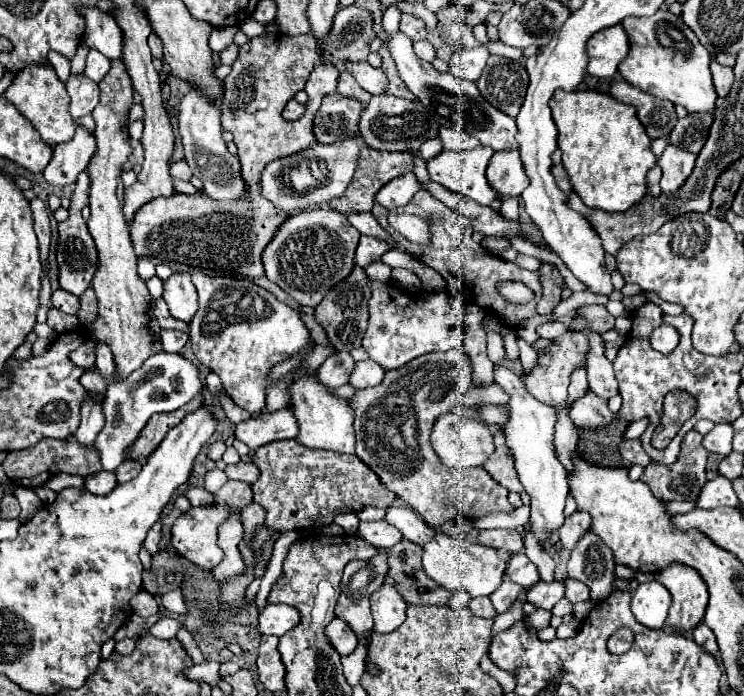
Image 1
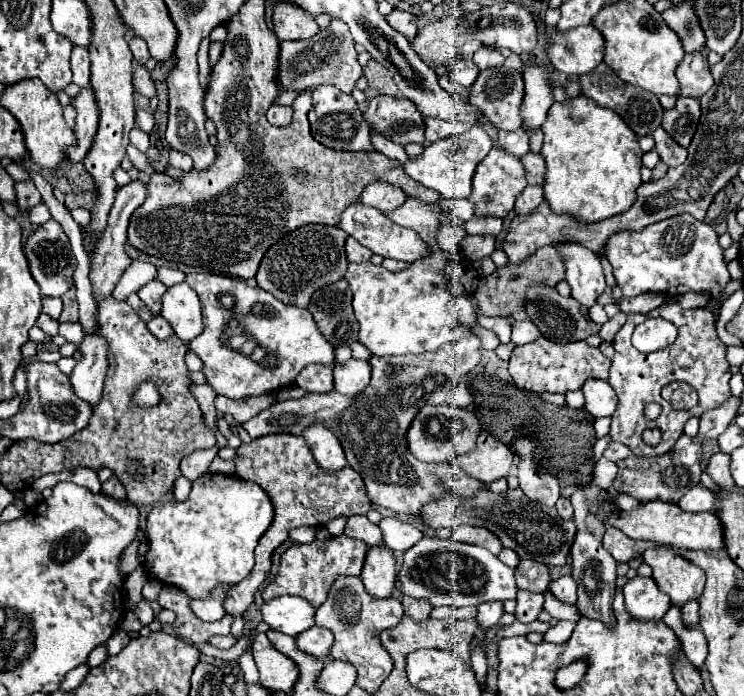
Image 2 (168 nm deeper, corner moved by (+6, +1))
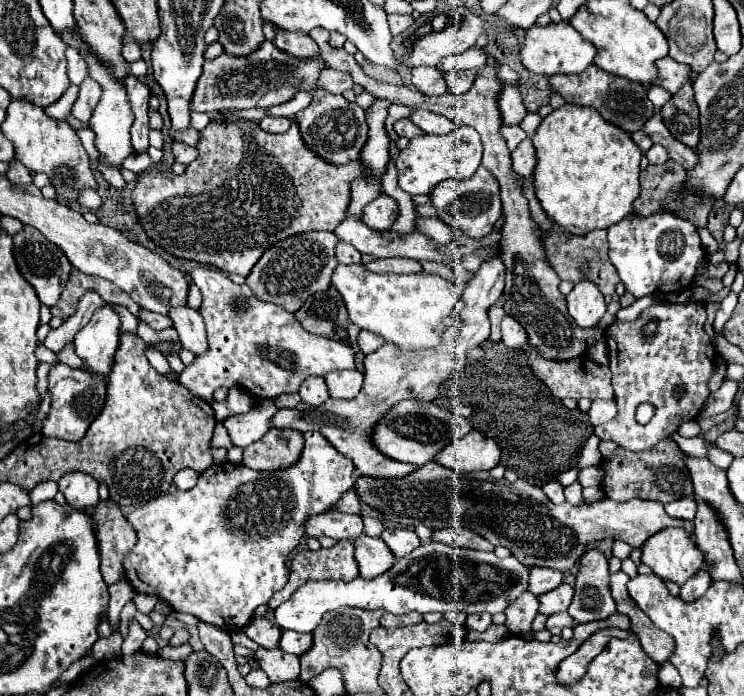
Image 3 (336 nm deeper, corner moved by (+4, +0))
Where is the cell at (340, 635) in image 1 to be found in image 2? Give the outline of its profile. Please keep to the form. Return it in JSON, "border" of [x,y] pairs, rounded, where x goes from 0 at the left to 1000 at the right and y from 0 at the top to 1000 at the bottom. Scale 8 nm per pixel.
{"border":[[[421,899],[405,911],[397,914],[399,920],[399,931],[415,943],[423,945],[437,945],[437,934],[442,934],[442,928],[448,925],[448,911],[442,911],[442,905]]]}

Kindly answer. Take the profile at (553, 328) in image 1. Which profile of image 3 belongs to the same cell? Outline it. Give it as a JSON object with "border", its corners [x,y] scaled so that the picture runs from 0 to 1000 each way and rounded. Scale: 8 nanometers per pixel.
{"border":[[[684,453],[673,461],[673,478],[676,478],[676,493],[687,501],[700,501],[708,493],[708,476]]]}

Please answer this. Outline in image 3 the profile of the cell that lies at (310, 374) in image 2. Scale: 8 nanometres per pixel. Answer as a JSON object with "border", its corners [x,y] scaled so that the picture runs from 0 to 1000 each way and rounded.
{"border":[[[418,542],[413,545],[405,559],[402,559],[402,568],[407,573],[407,579],[415,579],[415,582],[431,582],[442,573],[442,562],[440,562],[440,553],[437,553],[437,545],[434,542]]]}

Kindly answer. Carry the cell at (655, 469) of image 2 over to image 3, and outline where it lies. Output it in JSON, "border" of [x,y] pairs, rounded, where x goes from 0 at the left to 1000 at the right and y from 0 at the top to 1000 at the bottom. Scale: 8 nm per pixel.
{"border":[[[905,631],[888,634],[883,642],[862,651],[848,651],[837,642],[827,648],[824,657],[810,659],[813,685],[808,703],[824,720],[848,720],[848,717],[878,717],[888,723],[910,720],[918,714],[931,714],[931,694],[921,668],[921,651]]]}

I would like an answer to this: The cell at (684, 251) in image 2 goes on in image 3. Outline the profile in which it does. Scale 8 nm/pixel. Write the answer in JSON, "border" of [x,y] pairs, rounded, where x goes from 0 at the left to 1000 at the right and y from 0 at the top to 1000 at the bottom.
{"border":[[[880,306],[872,312],[837,315],[819,329],[819,372],[827,381],[835,407],[853,430],[878,421],[921,418],[931,409],[940,384],[948,378],[948,358],[929,318],[899,306]]]}

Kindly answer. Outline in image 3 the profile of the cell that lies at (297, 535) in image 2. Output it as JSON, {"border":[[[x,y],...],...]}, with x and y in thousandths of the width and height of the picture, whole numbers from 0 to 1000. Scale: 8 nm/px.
{"border":[[[437,734],[431,740],[421,740],[413,746],[410,763],[415,772],[448,772],[458,774],[480,774],[488,766],[488,746],[483,740],[464,740],[456,734]]]}

